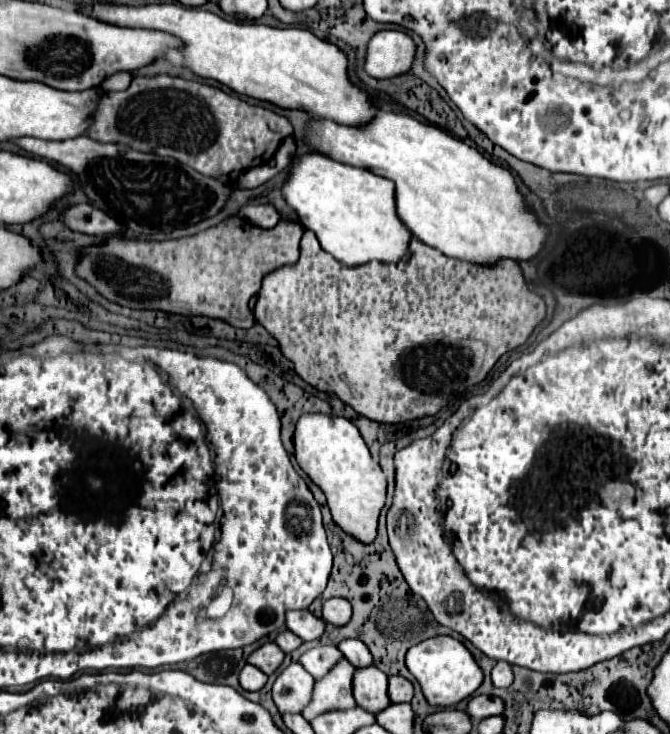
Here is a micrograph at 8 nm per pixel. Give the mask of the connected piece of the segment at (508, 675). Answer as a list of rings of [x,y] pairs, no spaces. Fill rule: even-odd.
[[[498,662],[492,670],[492,682],[496,688],[508,688],[512,684],[512,668],[508,662]]]

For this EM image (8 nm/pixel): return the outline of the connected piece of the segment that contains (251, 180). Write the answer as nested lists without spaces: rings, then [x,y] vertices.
[[[264,164],[264,166],[256,166],[256,168],[250,168],[248,172],[244,172],[240,178],[238,178],[238,188],[256,188],[264,182],[268,182],[270,178],[274,178],[278,174],[276,168]]]

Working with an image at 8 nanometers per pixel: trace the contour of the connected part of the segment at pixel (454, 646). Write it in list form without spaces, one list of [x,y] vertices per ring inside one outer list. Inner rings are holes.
[[[434,636],[414,644],[406,654],[406,666],[410,674],[418,680],[428,704],[432,706],[452,706],[468,698],[482,684],[482,670],[474,662],[468,648],[450,636]]]

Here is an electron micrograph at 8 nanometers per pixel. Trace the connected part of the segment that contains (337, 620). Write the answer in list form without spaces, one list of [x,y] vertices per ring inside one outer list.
[[[328,598],[322,604],[322,618],[330,624],[344,626],[352,616],[352,606],[346,598]]]

